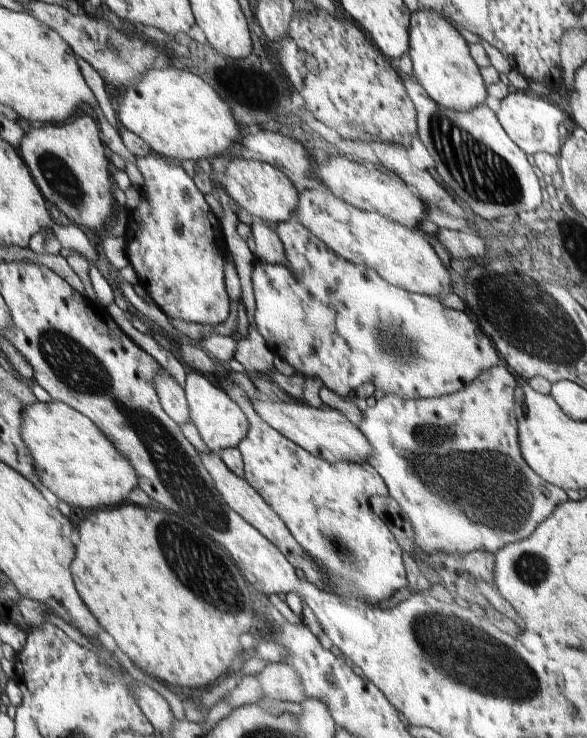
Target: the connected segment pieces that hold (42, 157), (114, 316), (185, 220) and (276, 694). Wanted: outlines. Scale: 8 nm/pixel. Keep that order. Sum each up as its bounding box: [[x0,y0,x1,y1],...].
[[19,118,111,228],[107,304,185,388],[123,154,231,326],[255,664,305,702]]

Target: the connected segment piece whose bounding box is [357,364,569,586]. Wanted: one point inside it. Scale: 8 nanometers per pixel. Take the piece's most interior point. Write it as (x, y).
(462, 448)

